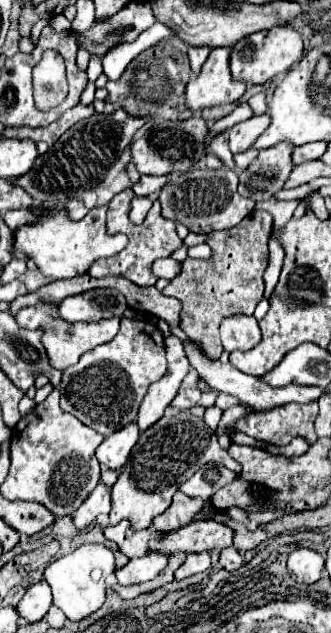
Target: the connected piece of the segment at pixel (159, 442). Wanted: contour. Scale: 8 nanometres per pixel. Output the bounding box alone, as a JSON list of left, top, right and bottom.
[109,411,241,531]

